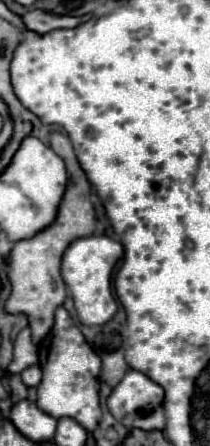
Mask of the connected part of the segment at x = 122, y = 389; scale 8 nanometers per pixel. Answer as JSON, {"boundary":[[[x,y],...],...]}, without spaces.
{"boundary":[[[129,370],[107,398],[113,418],[127,428],[163,430],[163,388],[137,370]]]}

